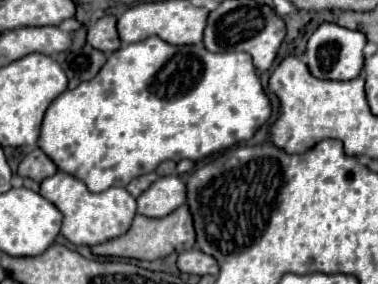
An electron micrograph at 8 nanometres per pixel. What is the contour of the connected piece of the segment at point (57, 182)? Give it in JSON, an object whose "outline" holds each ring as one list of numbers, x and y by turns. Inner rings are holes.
{"outline":[[57,171,53,177,41,183,41,195,63,213,65,219,61,225,61,235,65,235,73,245,93,247,111,241,129,231,137,213,135,197,125,187,109,187,101,193,91,193,81,179,63,171]]}

